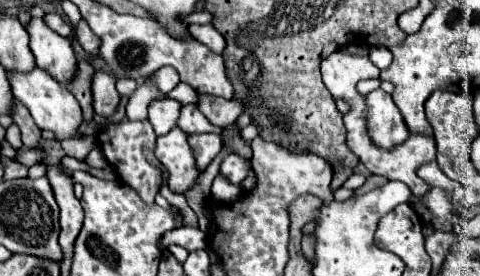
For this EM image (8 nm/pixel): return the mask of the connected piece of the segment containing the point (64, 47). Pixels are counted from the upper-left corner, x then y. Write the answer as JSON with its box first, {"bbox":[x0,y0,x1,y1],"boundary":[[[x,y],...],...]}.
{"bbox":[25,17,75,83],"boundary":[[[31,17],[25,29],[29,33],[29,47],[35,57],[35,65],[61,83],[71,81],[75,69],[71,41],[49,29],[45,19]]]}

